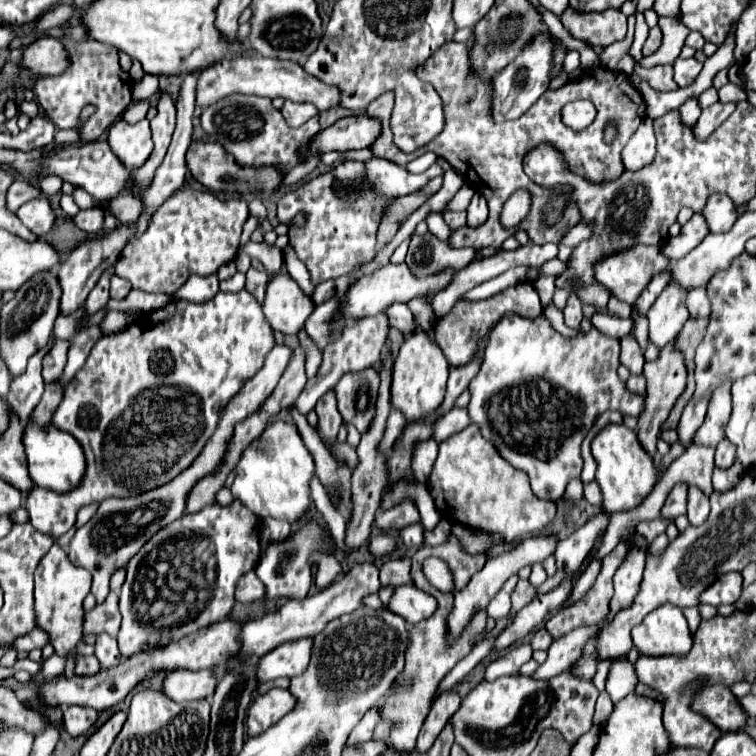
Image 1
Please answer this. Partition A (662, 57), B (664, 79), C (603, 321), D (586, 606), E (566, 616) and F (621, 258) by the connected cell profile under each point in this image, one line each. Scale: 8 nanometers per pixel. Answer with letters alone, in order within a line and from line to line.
A
B
C
D E
F

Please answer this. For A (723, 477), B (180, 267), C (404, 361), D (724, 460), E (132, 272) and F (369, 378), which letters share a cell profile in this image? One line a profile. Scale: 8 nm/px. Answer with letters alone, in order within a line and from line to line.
A
B E
C
D
F

